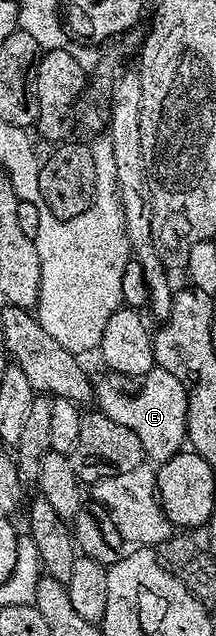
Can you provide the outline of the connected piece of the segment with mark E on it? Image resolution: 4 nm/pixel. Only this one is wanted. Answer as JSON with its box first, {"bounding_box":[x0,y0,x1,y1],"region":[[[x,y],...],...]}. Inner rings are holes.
{"bounding_box":[95,368,189,464],"region":[[[154,368],[151,373],[145,375],[140,386],[141,391],[132,398],[131,395],[124,394],[119,387],[98,381],[95,386],[95,406],[98,411],[115,420],[116,424],[131,428],[131,431],[139,436],[144,457],[150,463],[160,464],[171,460],[171,456],[180,454],[186,445],[189,433],[187,386],[182,379],[171,376],[171,372],[160,368]]]}

